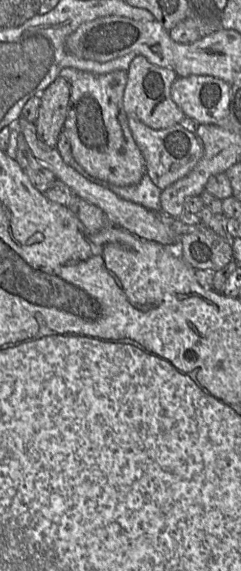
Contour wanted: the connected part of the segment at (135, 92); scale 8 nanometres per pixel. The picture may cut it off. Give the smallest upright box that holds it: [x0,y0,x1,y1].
[123,55,185,130]

